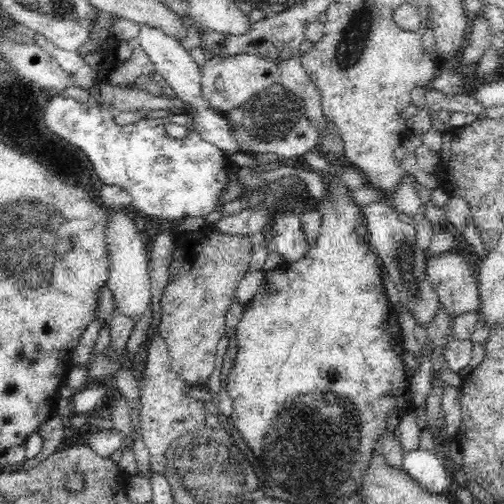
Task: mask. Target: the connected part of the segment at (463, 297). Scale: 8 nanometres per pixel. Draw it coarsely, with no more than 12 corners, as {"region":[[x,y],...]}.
{"region":[[462,253],[427,257],[449,316],[478,311],[477,274]]}

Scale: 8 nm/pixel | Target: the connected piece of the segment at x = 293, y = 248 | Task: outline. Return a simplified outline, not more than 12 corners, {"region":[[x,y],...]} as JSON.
{"region":[[292,208],[273,214],[269,252],[283,263],[309,250],[300,216]]}

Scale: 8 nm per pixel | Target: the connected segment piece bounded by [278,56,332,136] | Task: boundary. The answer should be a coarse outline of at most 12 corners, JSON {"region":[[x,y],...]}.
{"region":[[299,57],[280,62],[279,83],[303,100],[305,117],[323,135],[332,123]]}

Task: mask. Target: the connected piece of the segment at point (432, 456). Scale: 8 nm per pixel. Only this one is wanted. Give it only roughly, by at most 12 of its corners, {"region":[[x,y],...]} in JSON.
{"region":[[439,451],[405,452],[400,468],[423,489],[445,494],[451,478]]}

